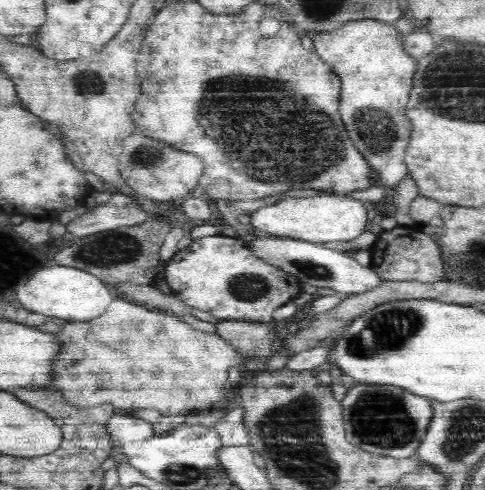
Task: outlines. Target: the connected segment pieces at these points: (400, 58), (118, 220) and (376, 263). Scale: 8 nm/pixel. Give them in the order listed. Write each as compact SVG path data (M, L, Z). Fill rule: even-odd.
M360 18L348 20L342 26L315 32L312 38L316 52L326 60L342 80L340 114L352 134L352 140L366 155L367 161L378 174L378 184L395 188L406 174L404 152L408 146L411 124L404 114L408 94L412 88L412 74L416 72L417 60L404 54L403 35L394 27L377 20ZM370 106L364 118L356 110ZM400 118L406 132L400 132Z
M123 193L111 197L110 202L90 208L88 212L77 216L66 225L66 230L74 239L118 226L134 226L149 220L148 213L142 210L133 197L128 198Z
M398 225L378 235L370 249L371 267L383 280L420 280L422 282L442 281L445 275L441 247L436 237L420 232L419 227Z

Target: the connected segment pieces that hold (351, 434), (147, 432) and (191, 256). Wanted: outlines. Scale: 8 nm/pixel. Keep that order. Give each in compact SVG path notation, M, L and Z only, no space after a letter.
M355 380L354 386L346 389L341 405L347 442L376 456L413 456L426 437L433 417L433 404L430 398L412 394L407 388L394 384L379 385L375 382Z
M122 412L118 416L110 418L106 430L111 441L116 445L136 439L148 439L155 432L150 422L144 422L140 418L134 418L134 416L128 416Z
M222 234L204 236L178 250L165 263L162 277L175 298L222 320L245 319L266 324L277 308L296 299L302 291L299 278L256 260L241 239Z

